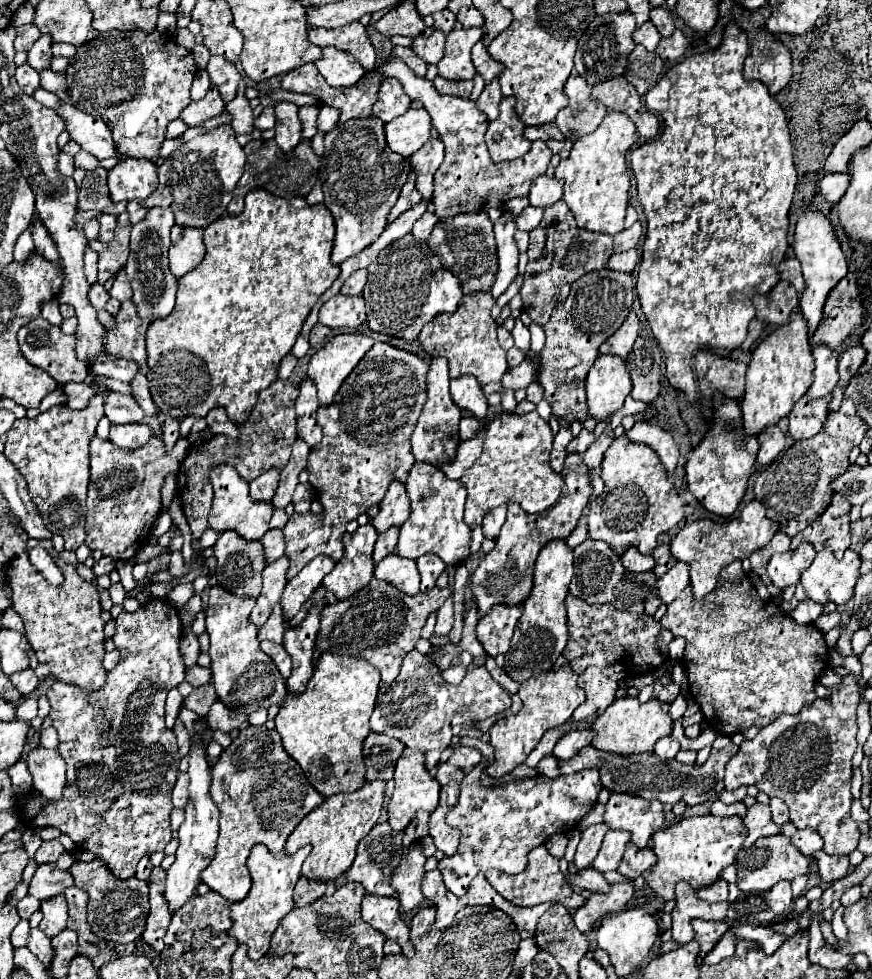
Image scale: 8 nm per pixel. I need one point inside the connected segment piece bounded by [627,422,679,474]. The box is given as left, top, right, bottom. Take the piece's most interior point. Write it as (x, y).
(660, 440)

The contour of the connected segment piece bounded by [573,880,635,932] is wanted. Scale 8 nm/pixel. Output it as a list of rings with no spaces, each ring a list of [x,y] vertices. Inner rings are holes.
[[[617,882],[611,884],[611,890],[607,894],[591,894],[589,900],[585,900],[583,906],[579,906],[573,914],[575,926],[581,932],[589,932],[591,926],[605,914],[615,914],[627,906],[627,902],[633,896],[633,882]]]

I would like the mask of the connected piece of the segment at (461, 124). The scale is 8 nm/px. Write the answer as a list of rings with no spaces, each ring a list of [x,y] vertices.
[[[387,58],[379,70],[385,76],[397,78],[403,86],[403,90],[409,94],[409,98],[423,102],[425,110],[429,112],[435,130],[439,132],[441,142],[445,144],[445,160],[435,172],[435,190],[433,190],[433,204],[435,204],[435,216],[439,220],[445,220],[449,216],[465,213],[487,212],[489,208],[499,208],[507,198],[517,196],[529,196],[531,180],[545,174],[551,150],[543,140],[533,142],[531,150],[511,162],[499,162],[495,164],[489,158],[487,146],[485,146],[485,130],[487,130],[487,116],[477,108],[477,102],[463,100],[459,96],[441,96],[433,82],[427,78],[415,76],[401,60]]]

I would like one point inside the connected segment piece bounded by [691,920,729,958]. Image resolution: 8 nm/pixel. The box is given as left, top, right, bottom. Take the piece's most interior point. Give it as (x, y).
(706, 933)

